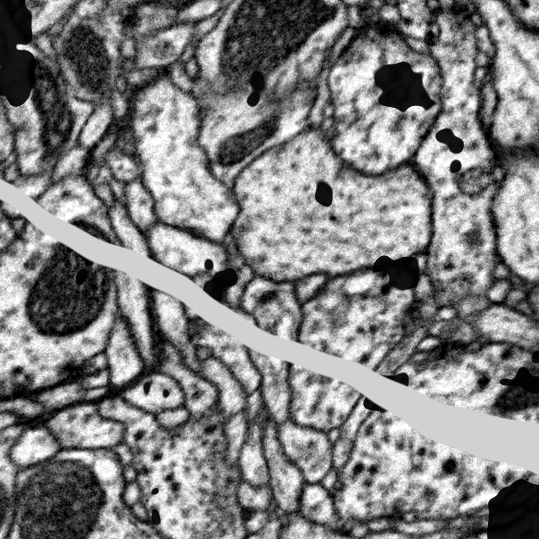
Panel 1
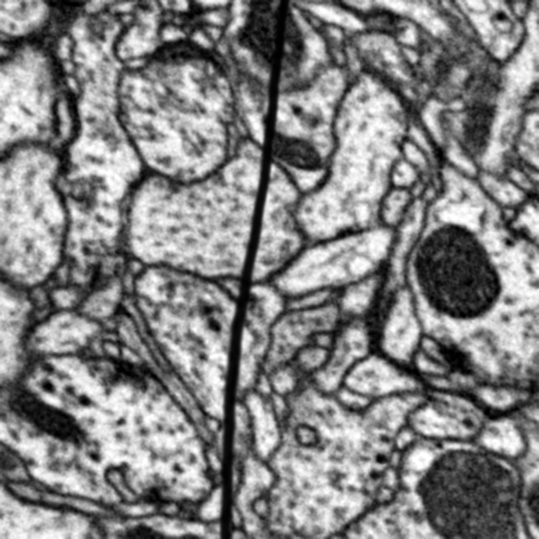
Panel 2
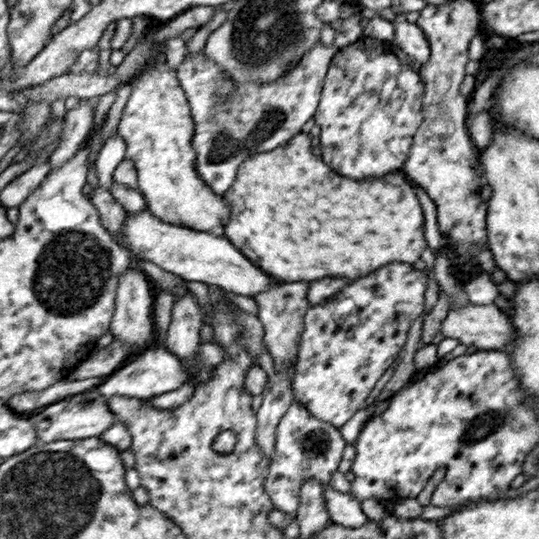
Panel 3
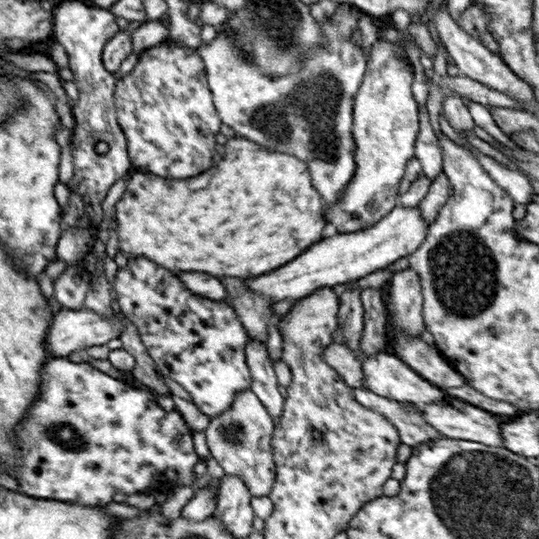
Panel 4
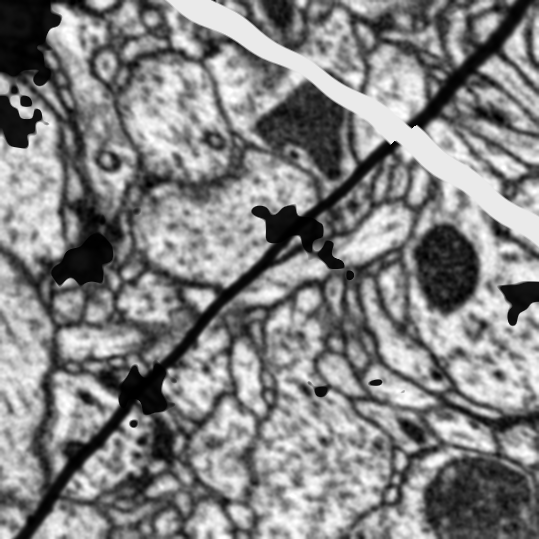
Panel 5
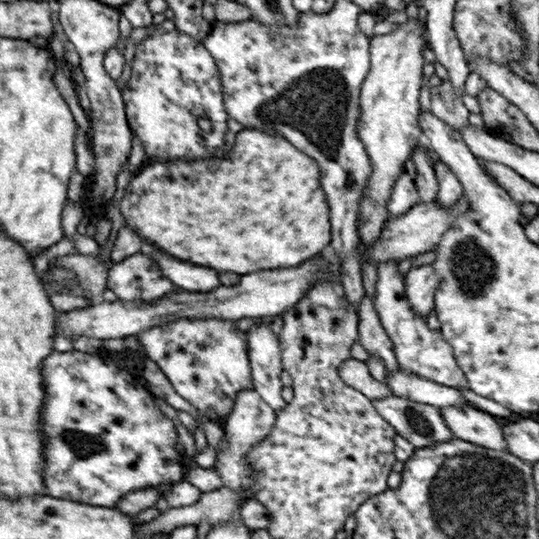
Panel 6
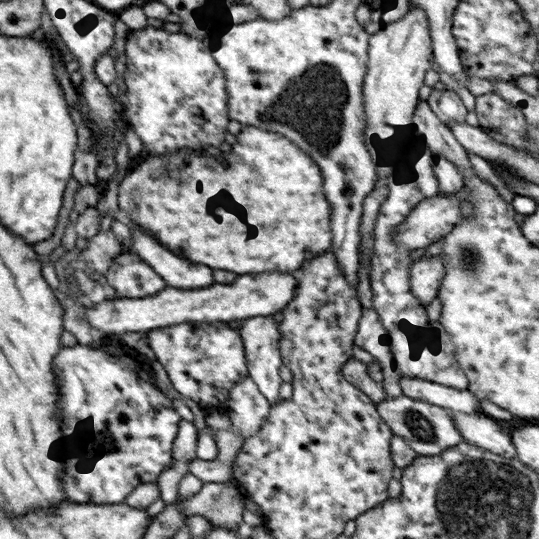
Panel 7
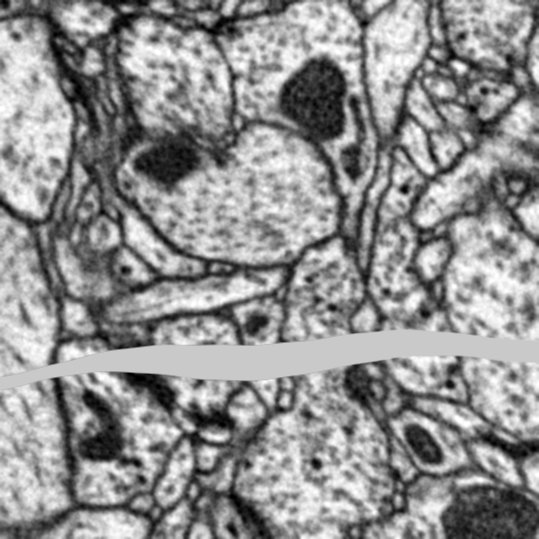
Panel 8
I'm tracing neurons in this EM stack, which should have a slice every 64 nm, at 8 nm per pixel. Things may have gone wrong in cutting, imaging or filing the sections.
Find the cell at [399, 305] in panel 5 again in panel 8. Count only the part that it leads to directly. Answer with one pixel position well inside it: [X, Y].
[431, 259]

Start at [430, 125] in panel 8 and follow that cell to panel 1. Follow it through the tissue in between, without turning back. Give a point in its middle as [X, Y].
[26, 323]

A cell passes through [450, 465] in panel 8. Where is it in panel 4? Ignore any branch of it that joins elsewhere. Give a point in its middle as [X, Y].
[414, 431]

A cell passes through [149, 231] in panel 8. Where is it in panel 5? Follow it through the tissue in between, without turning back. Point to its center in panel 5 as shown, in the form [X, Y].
[205, 300]

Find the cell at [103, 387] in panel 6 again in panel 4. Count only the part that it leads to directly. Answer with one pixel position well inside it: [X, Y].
[88, 435]

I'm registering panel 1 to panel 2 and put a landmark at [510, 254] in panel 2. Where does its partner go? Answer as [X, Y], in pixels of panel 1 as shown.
[15, 267]

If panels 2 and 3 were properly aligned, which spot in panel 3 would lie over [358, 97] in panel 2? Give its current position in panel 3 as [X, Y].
[171, 97]

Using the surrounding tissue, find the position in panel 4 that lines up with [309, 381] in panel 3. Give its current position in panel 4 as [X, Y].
[234, 372]

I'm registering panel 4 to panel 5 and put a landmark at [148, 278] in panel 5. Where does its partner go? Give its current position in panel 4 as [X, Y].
[138, 262]

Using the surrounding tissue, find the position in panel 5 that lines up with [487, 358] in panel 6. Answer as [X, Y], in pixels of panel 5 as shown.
[470, 365]

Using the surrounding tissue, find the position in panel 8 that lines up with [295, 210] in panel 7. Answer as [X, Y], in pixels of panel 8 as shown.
[298, 206]

